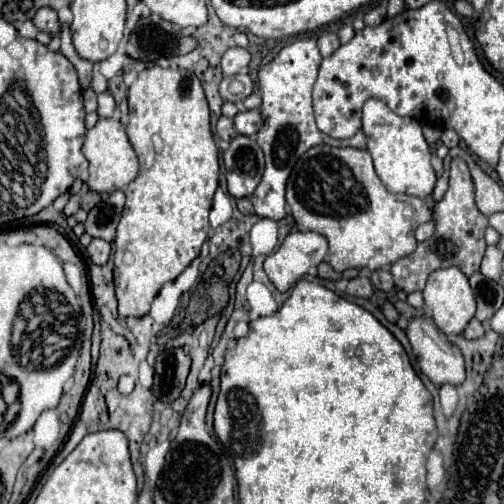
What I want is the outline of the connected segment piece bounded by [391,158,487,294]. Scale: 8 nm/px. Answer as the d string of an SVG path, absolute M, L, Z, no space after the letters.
M453 158L451 172L449 172L449 190L445 192L443 200L433 206L433 216L437 220L435 234L429 240L417 244L411 256L405 256L391 266L395 286L405 290L407 294L415 290L423 290L425 280L433 270L457 266L465 276L471 276L481 266L481 260L487 248L485 238L483 238L485 228L487 228L487 216L481 214L475 206L475 184L473 184L473 178L465 160Z

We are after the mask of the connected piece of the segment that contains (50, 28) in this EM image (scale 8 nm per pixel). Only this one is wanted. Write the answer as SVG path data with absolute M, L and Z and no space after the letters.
M39 8L37 12L35 12L35 16L33 16L33 24L39 28L39 30L43 30L43 32L49 32L49 34L57 34L59 32L59 28L61 28L61 24L59 24L59 20L57 20L57 12L53 10L53 8Z

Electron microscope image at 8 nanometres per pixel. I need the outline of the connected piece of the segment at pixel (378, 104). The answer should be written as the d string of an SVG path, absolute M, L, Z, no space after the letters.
M377 98L363 104L363 132L367 136L367 150L373 158L375 172L389 192L409 192L417 198L429 198L435 188L435 172L431 166L431 152L421 134L421 124L415 118L401 118Z

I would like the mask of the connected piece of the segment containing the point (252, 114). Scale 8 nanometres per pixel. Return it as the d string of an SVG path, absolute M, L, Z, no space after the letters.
M243 110L233 120L235 120L235 130L243 136L255 136L263 126L263 118L259 110Z

